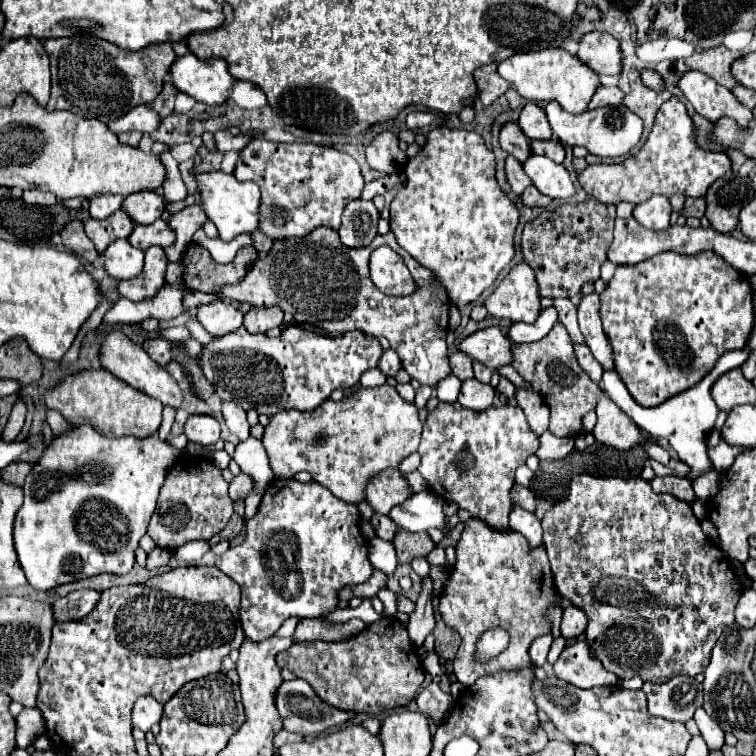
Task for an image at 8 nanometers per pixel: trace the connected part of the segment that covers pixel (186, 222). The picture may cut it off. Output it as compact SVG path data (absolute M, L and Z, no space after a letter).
M198 203L192 207L184 207L182 211L170 217L168 225L172 225L172 231L176 231L176 241L172 243L172 247L164 247L164 253L170 263L176 263L182 259L184 251L192 245L192 235L202 227L204 221L206 221L206 215Z

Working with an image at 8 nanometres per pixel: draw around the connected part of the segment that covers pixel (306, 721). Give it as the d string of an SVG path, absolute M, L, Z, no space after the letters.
M304 679L284 681L278 687L274 701L282 717L282 727L302 735L320 733L354 717L354 713L342 713L320 701L320 697Z

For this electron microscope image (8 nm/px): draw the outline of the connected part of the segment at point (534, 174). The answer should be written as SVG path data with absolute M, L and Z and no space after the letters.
M530 155L522 163L522 167L540 193L548 197L560 197L560 199L574 195L574 185L564 165L552 163L548 157L542 155Z

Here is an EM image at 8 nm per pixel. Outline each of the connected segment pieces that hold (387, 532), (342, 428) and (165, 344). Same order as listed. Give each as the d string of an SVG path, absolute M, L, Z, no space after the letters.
M374 513L372 519L370 519L370 525L374 527L376 535L384 541L392 541L396 531L398 531L398 525L388 517L388 515L380 515L380 513Z
M382 385L376 389L358 389L352 397L344 397L338 403L326 399L312 411L280 411L272 415L264 429L264 447L278 479L290 479L300 471L308 471L316 483L328 487L342 501L358 503L364 501L364 487L374 473L396 469L404 457L418 449L420 433L422 423L416 403L402 399L394 387Z
M148 337L142 343L144 351L150 355L150 359L154 359L158 365L168 365L172 361L172 349L170 349L170 341L162 339L162 337Z

